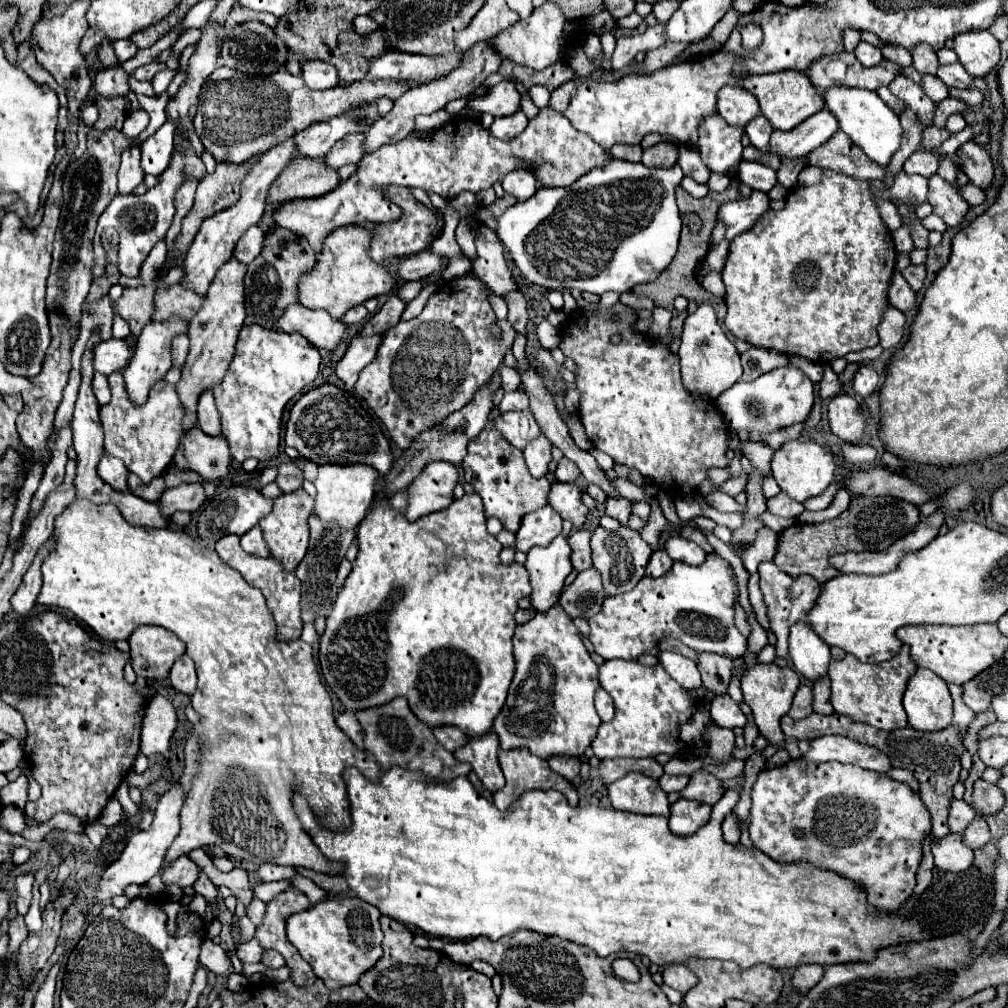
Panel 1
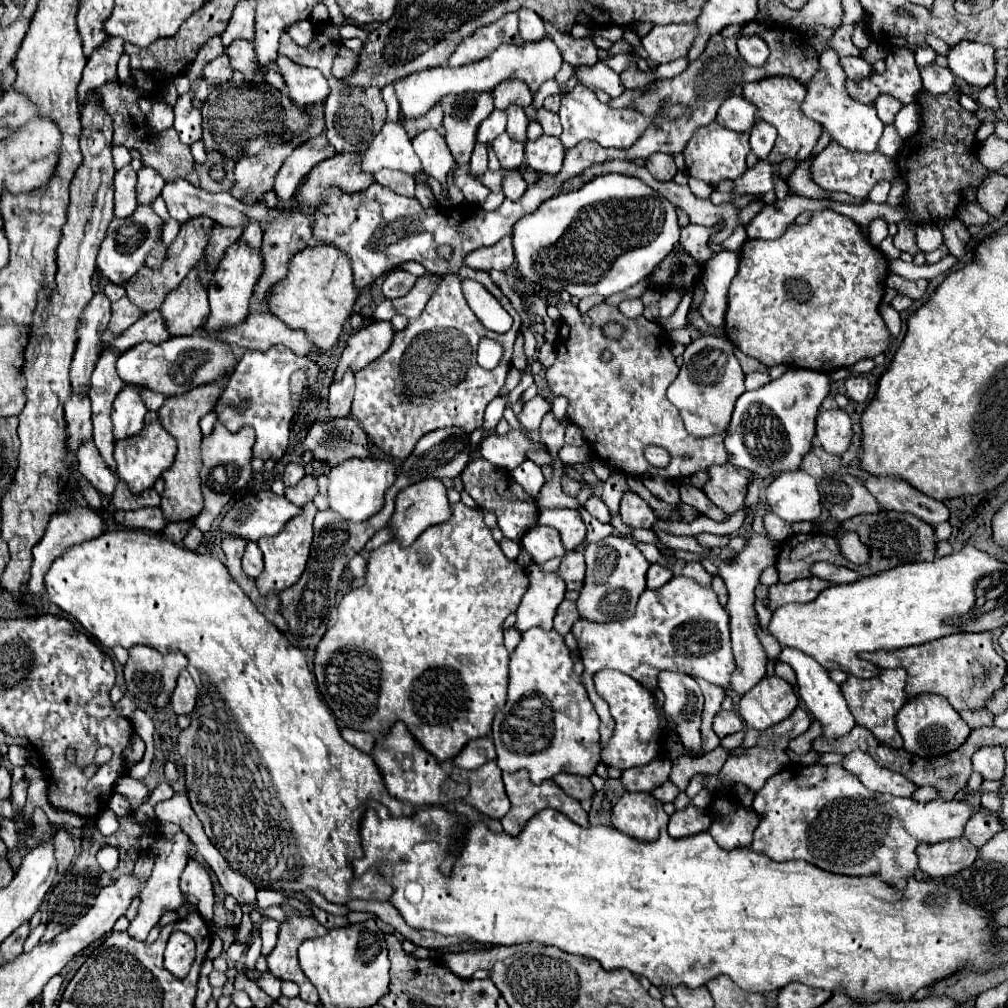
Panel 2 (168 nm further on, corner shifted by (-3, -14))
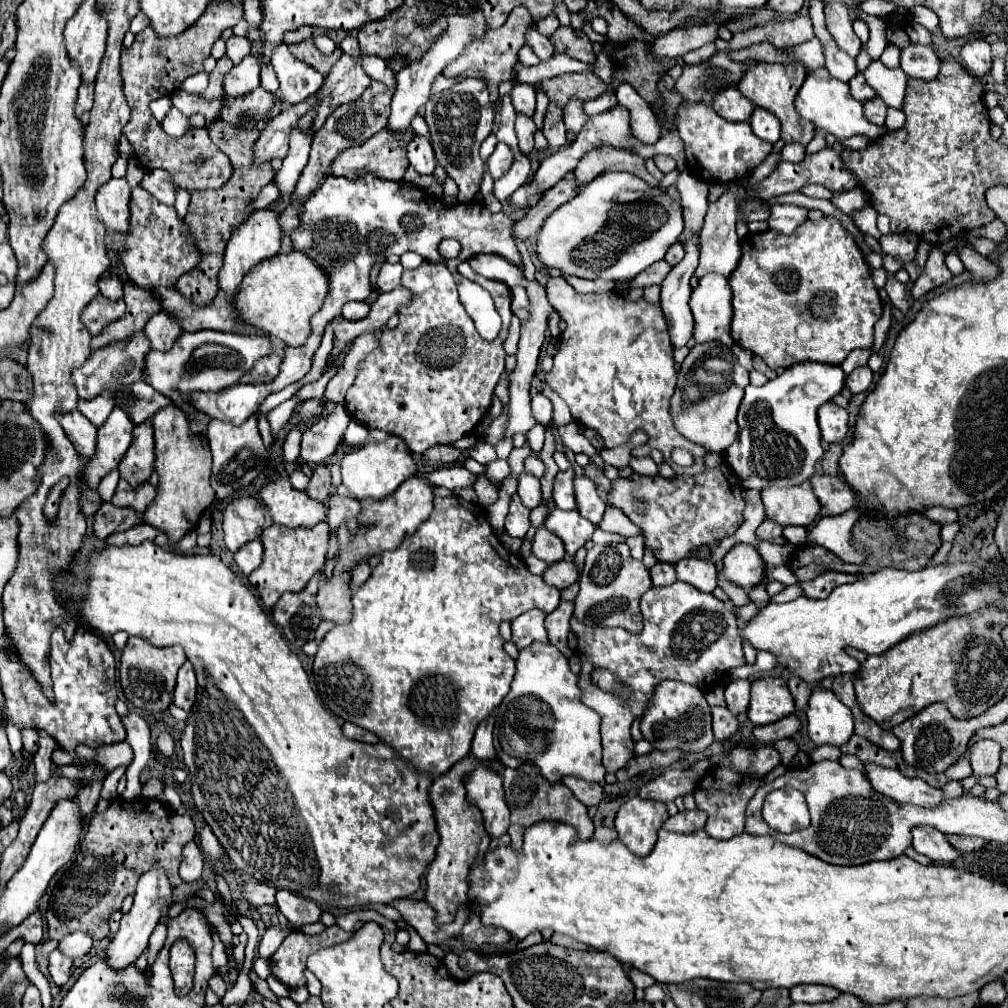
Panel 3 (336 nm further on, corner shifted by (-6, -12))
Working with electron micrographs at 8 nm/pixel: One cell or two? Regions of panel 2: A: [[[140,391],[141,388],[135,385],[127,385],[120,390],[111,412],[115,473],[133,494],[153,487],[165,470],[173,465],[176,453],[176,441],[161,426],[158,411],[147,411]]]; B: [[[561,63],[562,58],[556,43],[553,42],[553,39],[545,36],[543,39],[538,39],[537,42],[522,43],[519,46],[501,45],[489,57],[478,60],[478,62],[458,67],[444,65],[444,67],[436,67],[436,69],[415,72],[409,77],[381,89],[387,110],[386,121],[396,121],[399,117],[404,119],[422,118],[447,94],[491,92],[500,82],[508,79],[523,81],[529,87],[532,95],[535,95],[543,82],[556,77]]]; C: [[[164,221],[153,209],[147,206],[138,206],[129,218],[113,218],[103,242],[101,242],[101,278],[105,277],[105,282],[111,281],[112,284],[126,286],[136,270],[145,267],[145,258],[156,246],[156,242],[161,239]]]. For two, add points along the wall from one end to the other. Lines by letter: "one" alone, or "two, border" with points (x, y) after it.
A: two, border (148, 411), (144, 415), (143, 424), (138, 433), (114, 443)
B: two, border (393, 84), (393, 92), (396, 95), (399, 103), (399, 113), (402, 116)
C: one

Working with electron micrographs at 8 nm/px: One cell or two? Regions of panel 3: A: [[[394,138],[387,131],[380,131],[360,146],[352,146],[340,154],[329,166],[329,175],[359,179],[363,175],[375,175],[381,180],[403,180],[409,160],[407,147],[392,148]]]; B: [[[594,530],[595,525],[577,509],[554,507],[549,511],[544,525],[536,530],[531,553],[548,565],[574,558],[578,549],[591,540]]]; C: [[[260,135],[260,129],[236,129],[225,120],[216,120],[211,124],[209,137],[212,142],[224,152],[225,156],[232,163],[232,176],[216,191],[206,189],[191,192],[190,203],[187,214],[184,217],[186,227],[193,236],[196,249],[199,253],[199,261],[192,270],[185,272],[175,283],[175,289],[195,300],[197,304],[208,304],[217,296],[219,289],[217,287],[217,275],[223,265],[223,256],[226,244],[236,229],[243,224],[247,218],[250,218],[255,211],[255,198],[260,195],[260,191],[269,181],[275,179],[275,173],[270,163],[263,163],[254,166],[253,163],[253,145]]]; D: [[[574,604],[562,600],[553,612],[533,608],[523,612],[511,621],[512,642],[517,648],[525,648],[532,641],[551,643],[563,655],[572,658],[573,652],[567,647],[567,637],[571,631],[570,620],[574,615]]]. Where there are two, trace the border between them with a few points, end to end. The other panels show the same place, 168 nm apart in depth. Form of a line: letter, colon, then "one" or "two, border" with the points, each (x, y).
A: one
B: two, border (543, 526), (549, 529), (562, 542), (567, 557)
C: one
D: two, border (547, 613), (544, 618), (544, 626), (549, 642)

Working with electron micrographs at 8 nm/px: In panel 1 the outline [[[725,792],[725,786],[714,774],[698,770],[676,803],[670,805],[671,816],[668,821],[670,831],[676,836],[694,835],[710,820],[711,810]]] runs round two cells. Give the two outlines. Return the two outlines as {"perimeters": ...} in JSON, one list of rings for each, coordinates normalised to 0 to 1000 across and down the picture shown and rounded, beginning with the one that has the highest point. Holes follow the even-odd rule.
{"perimeters":[[[[695,763],[686,769],[676,791],[708,801],[708,798],[713,796],[718,786],[717,776],[710,772],[708,768]]],[[[674,792],[665,799],[666,810],[663,814],[665,824],[671,829],[688,828],[693,821],[704,813],[706,801],[688,794]]]]}

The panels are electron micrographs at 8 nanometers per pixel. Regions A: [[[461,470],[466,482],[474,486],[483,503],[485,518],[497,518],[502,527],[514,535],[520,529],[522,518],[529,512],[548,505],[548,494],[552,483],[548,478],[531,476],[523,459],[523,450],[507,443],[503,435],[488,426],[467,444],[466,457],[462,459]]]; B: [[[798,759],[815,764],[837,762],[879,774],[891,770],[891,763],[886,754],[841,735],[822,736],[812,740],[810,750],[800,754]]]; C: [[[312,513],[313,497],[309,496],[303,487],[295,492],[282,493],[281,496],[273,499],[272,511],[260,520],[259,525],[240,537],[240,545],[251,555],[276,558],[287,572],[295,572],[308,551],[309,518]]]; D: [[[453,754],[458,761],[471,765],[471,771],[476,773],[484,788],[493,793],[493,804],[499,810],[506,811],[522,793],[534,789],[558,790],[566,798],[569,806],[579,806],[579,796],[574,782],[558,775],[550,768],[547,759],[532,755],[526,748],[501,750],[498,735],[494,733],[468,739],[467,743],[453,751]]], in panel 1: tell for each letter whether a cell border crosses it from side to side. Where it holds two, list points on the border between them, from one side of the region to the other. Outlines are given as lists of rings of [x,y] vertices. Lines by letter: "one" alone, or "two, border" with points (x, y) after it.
A: one
B: one
C: two, border (259, 525), (264, 540), (270, 555)
D: two, border (500, 748), (497, 759), (504, 778), (504, 784), (492, 792)

